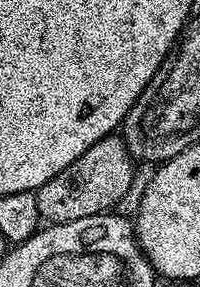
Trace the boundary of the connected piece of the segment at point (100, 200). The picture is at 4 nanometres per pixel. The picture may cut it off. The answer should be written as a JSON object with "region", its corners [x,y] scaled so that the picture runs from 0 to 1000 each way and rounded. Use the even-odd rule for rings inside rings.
{"region":[[[590,467],[530,470],[505,491],[445,505],[365,575],[305,589],[285,617],[245,617],[225,645],[175,669],[195,760],[220,780],[405,770],[405,756],[465,756],[550,739],[655,666],[675,624],[675,582],[635,512]]]}

